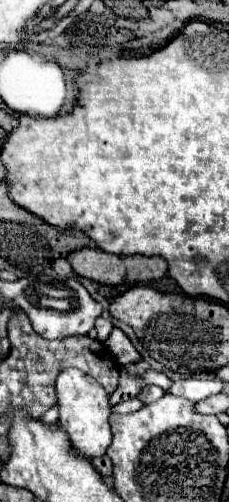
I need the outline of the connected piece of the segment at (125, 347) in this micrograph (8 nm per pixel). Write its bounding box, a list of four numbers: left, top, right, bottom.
[106,328,140,366]

